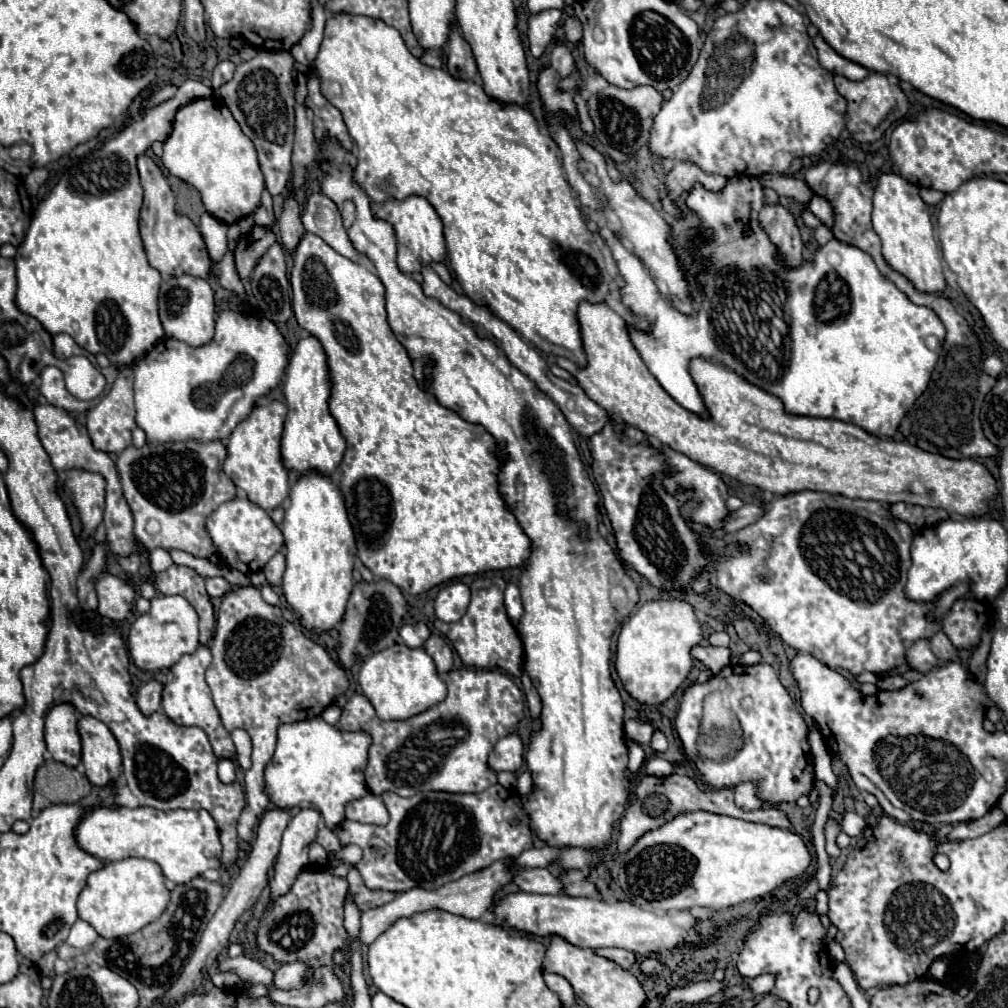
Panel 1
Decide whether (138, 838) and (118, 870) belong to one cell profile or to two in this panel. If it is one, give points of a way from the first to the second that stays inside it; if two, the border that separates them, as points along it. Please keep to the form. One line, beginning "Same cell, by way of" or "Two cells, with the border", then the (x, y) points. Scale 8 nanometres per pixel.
Two cells, with the border (107, 863), (133, 857), (148, 859), (161, 866), (163, 875), (168, 883)

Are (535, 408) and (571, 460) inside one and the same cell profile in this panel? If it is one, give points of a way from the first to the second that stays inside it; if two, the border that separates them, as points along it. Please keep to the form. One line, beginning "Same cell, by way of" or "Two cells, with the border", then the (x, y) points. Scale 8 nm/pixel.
Same cell, by way of (558, 454)

